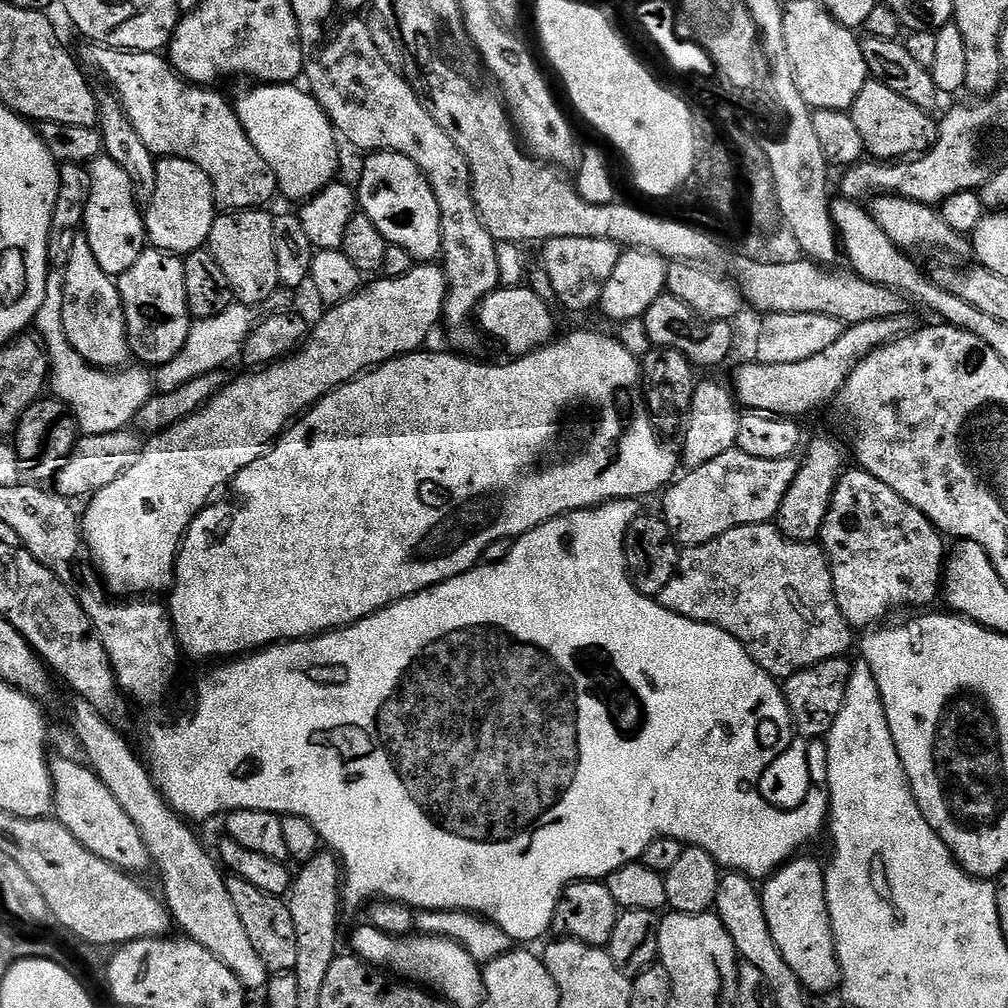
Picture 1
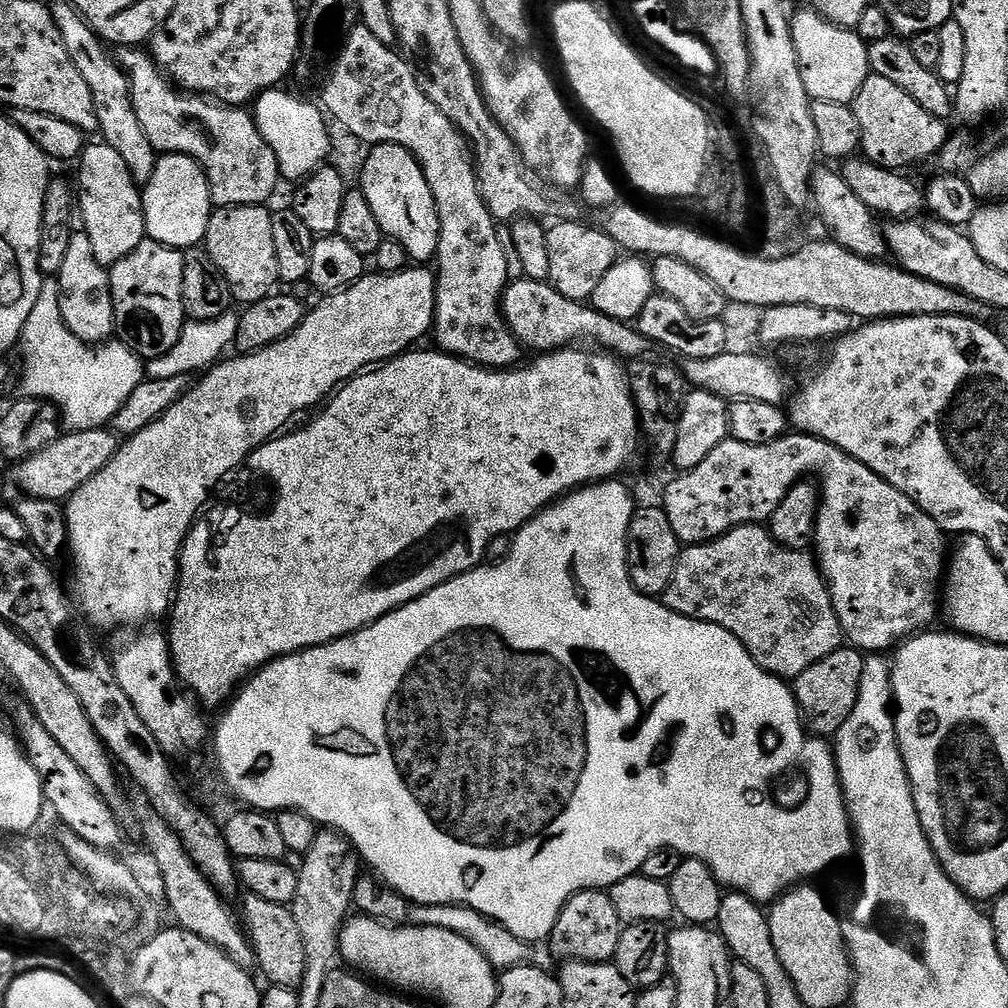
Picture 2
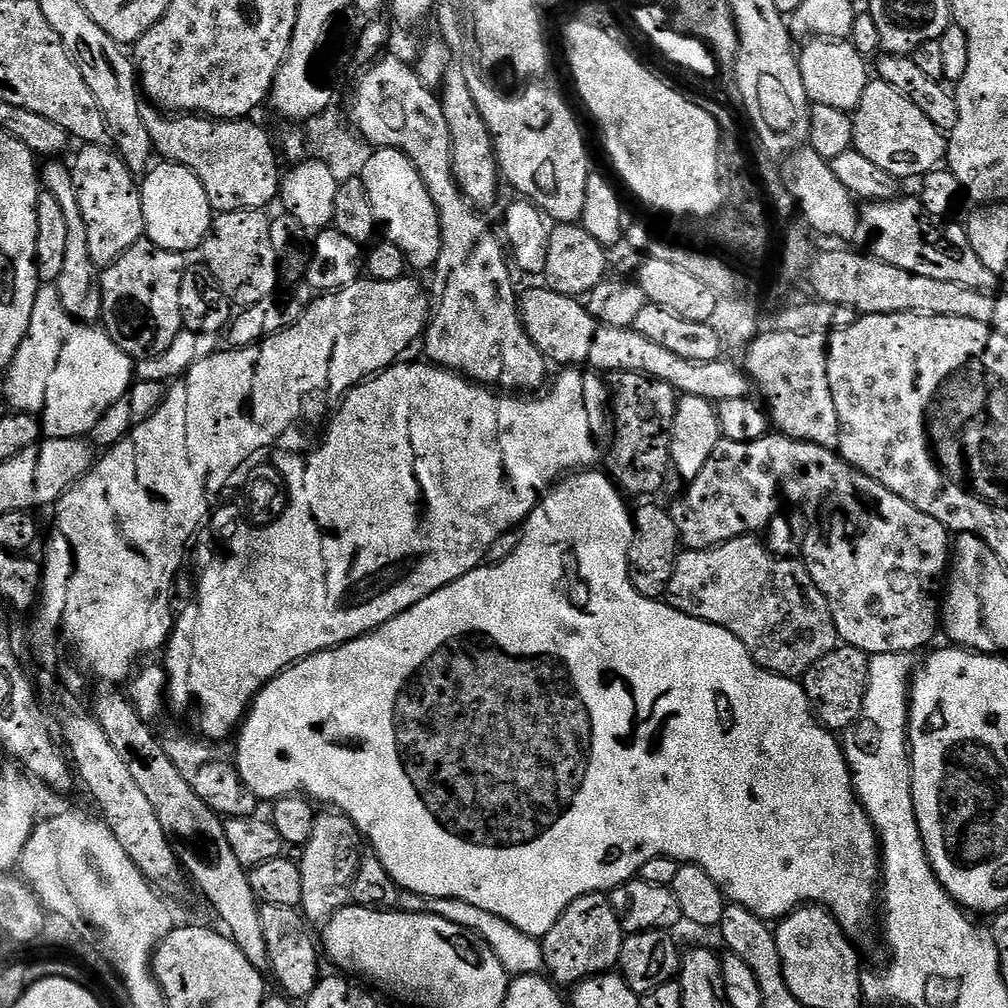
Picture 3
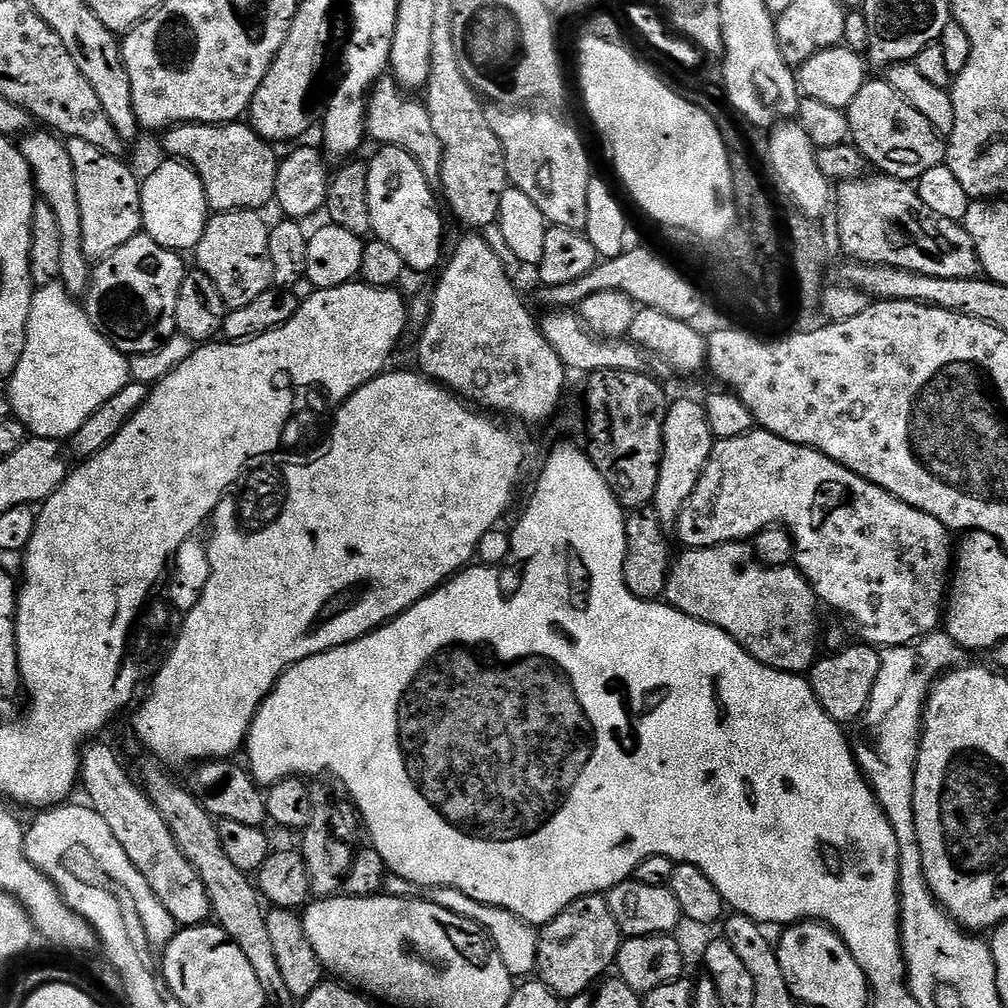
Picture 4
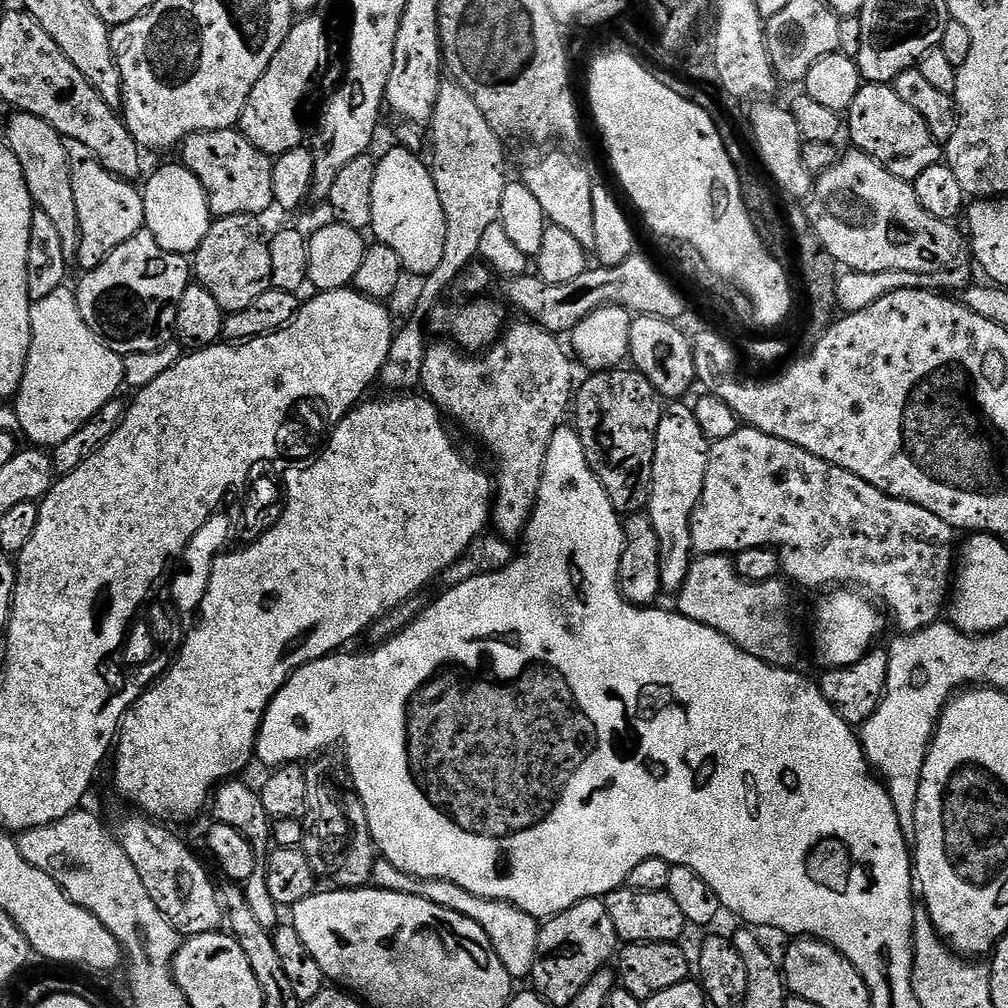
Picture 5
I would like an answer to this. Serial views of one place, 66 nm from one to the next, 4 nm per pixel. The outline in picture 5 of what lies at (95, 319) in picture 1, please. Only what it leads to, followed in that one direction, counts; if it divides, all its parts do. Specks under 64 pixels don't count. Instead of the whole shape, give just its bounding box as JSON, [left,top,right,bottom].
[8,111,80,262]

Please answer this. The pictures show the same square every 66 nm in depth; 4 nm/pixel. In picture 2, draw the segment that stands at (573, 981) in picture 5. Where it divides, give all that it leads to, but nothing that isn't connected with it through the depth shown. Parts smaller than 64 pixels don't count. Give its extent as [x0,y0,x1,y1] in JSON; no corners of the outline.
[550,890,622,964]

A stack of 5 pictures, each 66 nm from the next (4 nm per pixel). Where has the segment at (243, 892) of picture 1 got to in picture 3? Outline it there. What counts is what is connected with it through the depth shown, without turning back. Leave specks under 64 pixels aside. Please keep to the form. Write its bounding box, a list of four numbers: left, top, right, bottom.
[260,904,322,1002]

